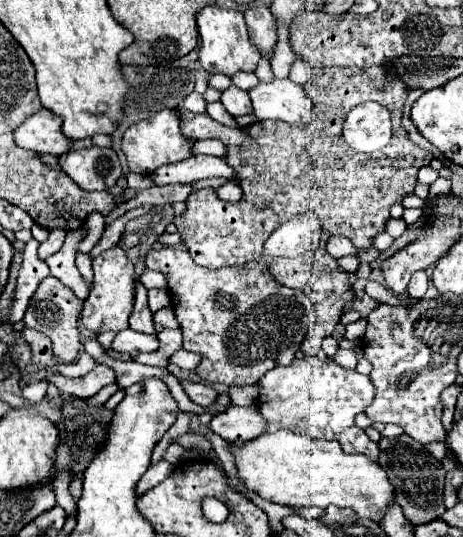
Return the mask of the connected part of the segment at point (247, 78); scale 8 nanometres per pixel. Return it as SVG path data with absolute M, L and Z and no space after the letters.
M241 71L241 73L233 75L231 81L233 81L233 85L239 85L239 89L245 89L245 91L253 89L259 83L257 75L255 73L247 73L247 71Z

